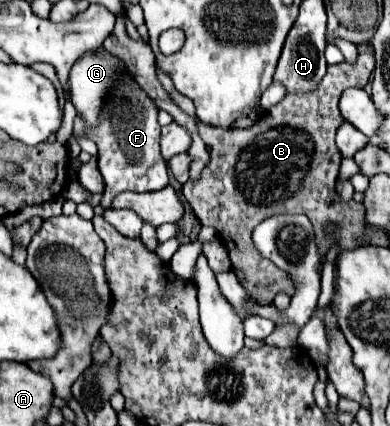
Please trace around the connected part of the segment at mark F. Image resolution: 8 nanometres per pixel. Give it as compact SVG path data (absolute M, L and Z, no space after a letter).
M126 80L106 100L100 126L88 132L90 140L98 146L98 170L104 176L106 190L102 194L102 208L110 208L112 200L120 192L156 192L168 186L168 168L160 154L160 124L158 108L142 92L142 88Z

